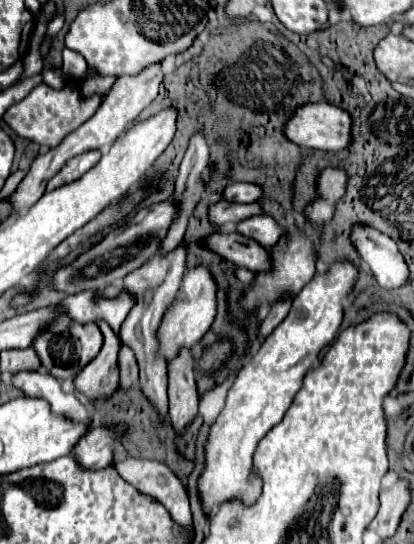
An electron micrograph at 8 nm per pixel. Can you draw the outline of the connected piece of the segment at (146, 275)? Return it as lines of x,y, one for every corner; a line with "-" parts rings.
178,246
168,256
156,254
148,264
132,270
124,278
124,288
136,300
136,304
128,312
124,324
120,326
120,338
122,338
122,344
128,344
136,352
138,366
140,366
140,386
142,386
144,394
150,398
150,402
156,406
156,410
162,416
168,414
168,396
166,396
166,384
168,384
168,380
166,380
166,362
158,354
156,330
160,326
160,320
162,320
166,308
172,304
174,294
180,288
184,270
186,270
186,252
184,252
182,246

